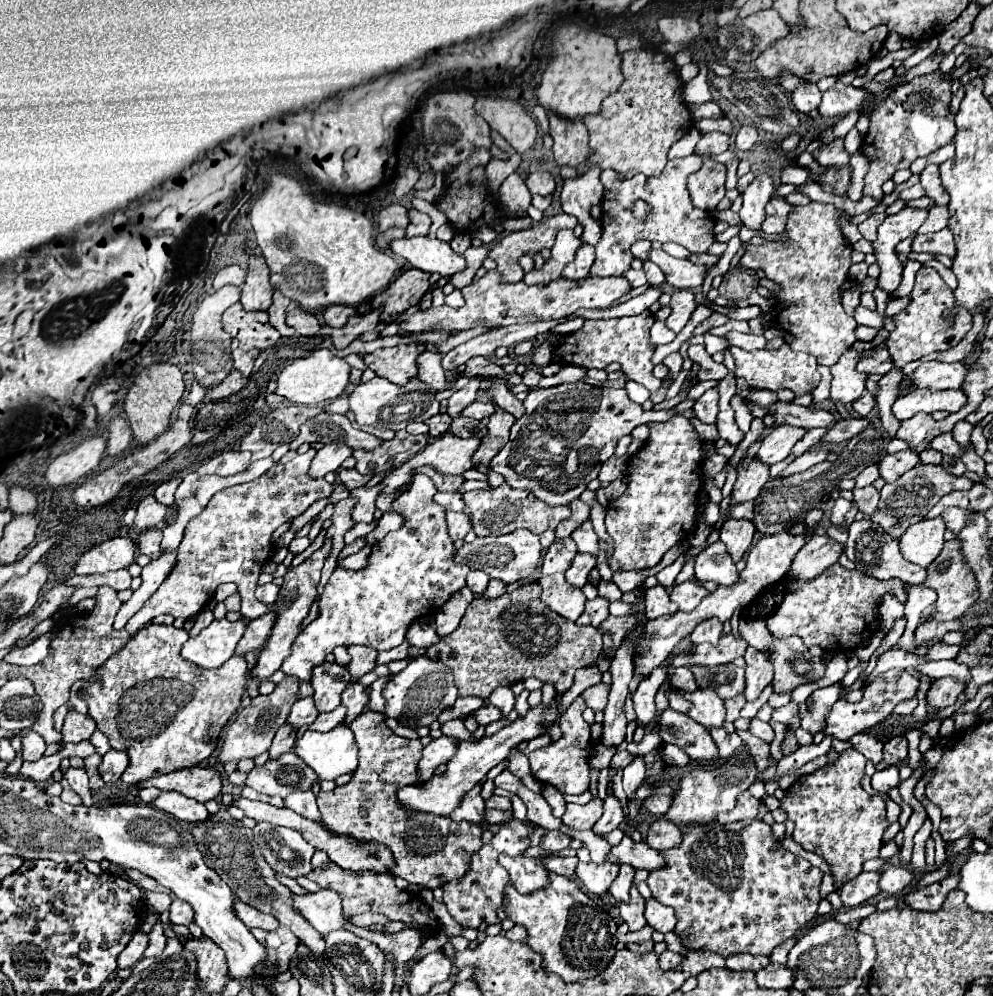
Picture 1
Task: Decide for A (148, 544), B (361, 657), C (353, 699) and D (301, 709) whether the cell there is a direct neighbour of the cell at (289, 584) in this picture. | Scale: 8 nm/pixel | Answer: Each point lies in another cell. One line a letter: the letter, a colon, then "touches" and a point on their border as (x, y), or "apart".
A: apart
B: apart
C: apart
D: apart

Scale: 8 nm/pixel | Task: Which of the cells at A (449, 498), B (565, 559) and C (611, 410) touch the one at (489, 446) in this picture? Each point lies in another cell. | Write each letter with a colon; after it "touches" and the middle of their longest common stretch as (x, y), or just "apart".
A: apart
B: apart
C: touches (504, 445)

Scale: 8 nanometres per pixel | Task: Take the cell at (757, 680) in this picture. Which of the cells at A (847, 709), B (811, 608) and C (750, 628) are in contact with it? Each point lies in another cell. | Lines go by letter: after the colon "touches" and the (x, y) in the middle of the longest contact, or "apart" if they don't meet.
A: apart
B: apart
C: touches (757, 648)

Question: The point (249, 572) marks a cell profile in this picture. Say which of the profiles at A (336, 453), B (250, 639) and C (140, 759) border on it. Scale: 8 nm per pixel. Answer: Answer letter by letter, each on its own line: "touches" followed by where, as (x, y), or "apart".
A: touches (310, 467)
B: touches (259, 616)
C: touches (141, 628)

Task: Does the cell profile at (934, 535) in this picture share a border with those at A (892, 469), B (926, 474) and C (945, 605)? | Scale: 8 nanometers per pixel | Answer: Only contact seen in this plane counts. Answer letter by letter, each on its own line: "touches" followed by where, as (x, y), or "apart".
A: apart
B: touches (910, 525)
C: touches (937, 556)

